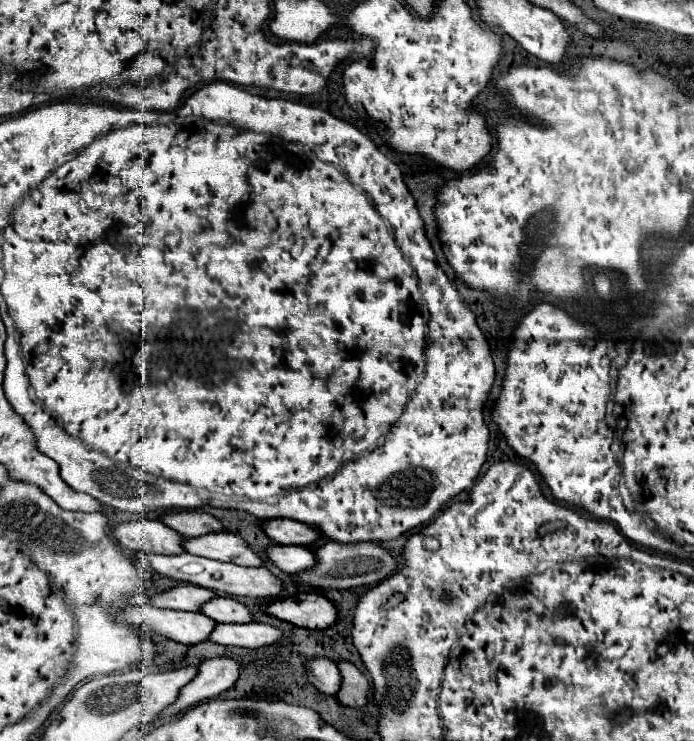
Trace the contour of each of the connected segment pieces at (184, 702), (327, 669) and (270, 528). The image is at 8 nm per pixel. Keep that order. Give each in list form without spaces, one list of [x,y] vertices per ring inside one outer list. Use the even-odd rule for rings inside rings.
[[[229,658],[205,660],[199,666],[197,676],[181,688],[177,700],[173,704],[169,704],[163,712],[159,712],[157,718],[159,720],[171,718],[185,708],[197,706],[205,700],[211,700],[211,698],[219,696],[221,692],[225,692],[227,688],[231,688],[235,684],[237,676],[239,676],[239,664],[237,662],[233,662]]]
[[[317,656],[317,658],[311,658],[305,662],[305,668],[307,668],[307,676],[309,676],[309,682],[323,694],[329,694],[329,696],[335,696],[337,694],[337,688],[341,686],[341,676],[337,672],[337,666],[333,660],[325,658],[325,656]]]
[[[263,520],[261,530],[277,544],[297,544],[305,546],[315,542],[321,534],[313,532],[313,528],[305,528],[305,524],[297,524],[295,520]]]

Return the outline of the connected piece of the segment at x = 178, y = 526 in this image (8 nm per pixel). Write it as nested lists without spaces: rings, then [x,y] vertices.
[[[167,512],[165,516],[159,518],[159,522],[173,528],[183,538],[197,538],[209,532],[223,530],[221,522],[205,512]]]

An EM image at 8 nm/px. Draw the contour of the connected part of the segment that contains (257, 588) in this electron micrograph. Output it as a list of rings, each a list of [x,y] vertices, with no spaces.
[[[139,554],[141,560],[145,560],[153,572],[167,576],[171,580],[179,580],[179,582],[189,582],[207,590],[215,590],[215,592],[225,592],[225,594],[233,594],[233,596],[249,596],[249,598],[273,598],[281,592],[283,584],[279,578],[275,578],[267,568],[259,566],[259,568],[243,568],[237,564],[227,564],[227,562],[217,562],[217,560],[209,560],[209,558],[201,558],[201,556],[193,556],[193,554],[173,554],[173,556],[161,556],[161,554]]]

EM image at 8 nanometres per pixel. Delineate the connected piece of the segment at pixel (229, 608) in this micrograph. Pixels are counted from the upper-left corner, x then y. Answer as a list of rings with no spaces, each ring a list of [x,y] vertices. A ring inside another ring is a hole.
[[[215,596],[211,598],[209,602],[201,604],[199,606],[199,612],[211,620],[217,620],[217,622],[237,622],[237,624],[245,624],[245,622],[251,622],[251,616],[249,616],[249,608],[243,606],[241,602],[233,600],[233,598],[221,598],[221,596]]]

